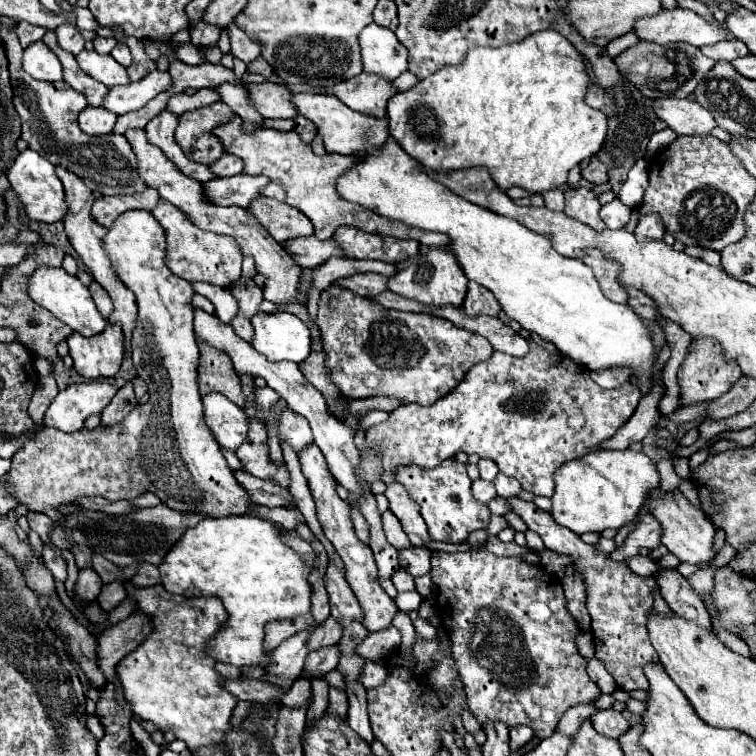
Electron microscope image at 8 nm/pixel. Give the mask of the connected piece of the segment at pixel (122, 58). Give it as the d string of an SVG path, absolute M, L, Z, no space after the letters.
M118 44L114 50L112 50L112 58L116 60L116 62L120 62L122 66L130 66L130 62L132 62L132 56L130 56L130 50L128 50L128 46L126 44Z

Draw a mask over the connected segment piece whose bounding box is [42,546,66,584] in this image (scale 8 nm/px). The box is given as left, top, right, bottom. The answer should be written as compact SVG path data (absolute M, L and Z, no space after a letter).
M44 546L44 552L42 552L42 560L46 560L46 566L48 570L52 572L54 580L56 582L66 582L66 562L60 554L56 554L50 546Z

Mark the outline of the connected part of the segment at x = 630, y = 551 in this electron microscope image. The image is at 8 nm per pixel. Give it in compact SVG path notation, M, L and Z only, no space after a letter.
M646 514L646 516L642 516L638 520L636 528L630 532L630 536L626 538L626 542L610 554L610 558L614 558L614 560L626 560L626 558L638 556L638 552L640 552L642 546L654 550L654 548L660 546L660 538L662 538L662 526L660 526L660 522L652 514Z

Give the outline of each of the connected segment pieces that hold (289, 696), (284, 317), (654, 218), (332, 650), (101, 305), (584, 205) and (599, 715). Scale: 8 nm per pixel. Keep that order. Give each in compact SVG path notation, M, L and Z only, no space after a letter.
M298 678L290 686L290 690L284 694L282 704L286 708L308 708L312 702L312 680L308 678Z
M290 312L256 314L252 318L254 342L252 346L270 358L270 362L290 360L304 362L312 350L310 328Z
M644 214L638 220L638 226L634 230L634 234L638 236L638 240L648 240L648 238L662 238L664 236L664 222L658 214Z
M338 644L326 646L326 648L320 648L320 650L314 650L308 654L304 670L306 670L308 678L314 678L316 674L324 674L324 672L334 670L338 666L338 660L340 660Z
M92 282L92 284L90 284L90 292L92 292L92 298L94 298L98 310L100 310L104 316L110 316L110 312L114 310L114 306L112 306L112 300L110 300L108 292L106 292L98 282Z
M570 188L564 192L566 196L566 208L564 212L568 216L578 218L580 222L588 224L590 228L602 232L606 224L600 218L602 204L598 202L598 194L594 194L590 188Z
M598 710L592 718L592 726L606 738L620 738L628 728L628 720L616 710Z

